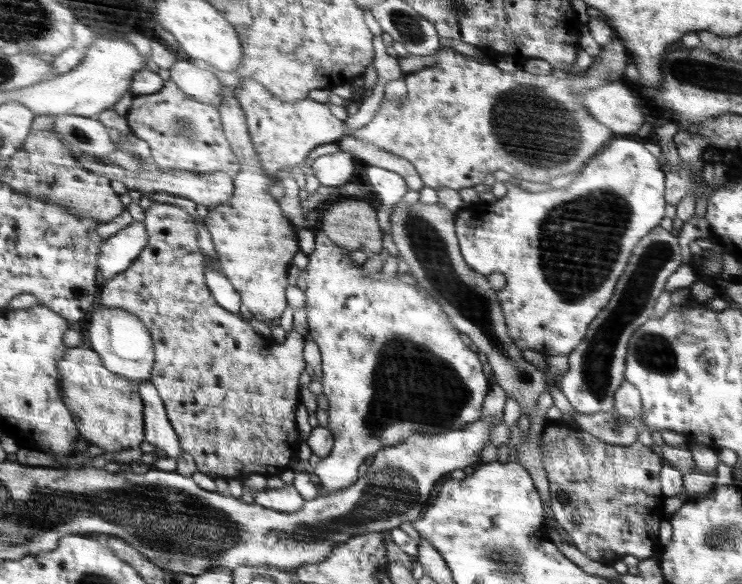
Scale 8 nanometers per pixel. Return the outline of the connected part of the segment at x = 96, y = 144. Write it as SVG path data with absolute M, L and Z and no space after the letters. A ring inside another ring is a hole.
M78 115L56 116L52 130L58 132L62 140L76 146L79 153L94 156L108 156L120 149L118 142L110 140L106 126L98 118Z

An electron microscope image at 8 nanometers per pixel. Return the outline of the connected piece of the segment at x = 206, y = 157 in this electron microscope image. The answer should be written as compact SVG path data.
M170 79L158 93L134 96L125 118L131 132L149 144L150 161L160 171L222 171L234 178L241 168L225 137L218 109L189 98Z

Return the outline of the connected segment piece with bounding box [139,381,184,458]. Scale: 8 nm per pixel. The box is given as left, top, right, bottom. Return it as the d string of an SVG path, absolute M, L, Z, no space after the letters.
M152 381L139 384L145 403L145 447L152 455L178 458L182 451L181 439L173 424L170 424L168 410Z

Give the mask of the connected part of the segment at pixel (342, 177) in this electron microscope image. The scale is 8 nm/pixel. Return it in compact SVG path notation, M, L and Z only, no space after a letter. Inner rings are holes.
M346 151L318 156L311 165L321 185L340 187L354 174L354 155Z

